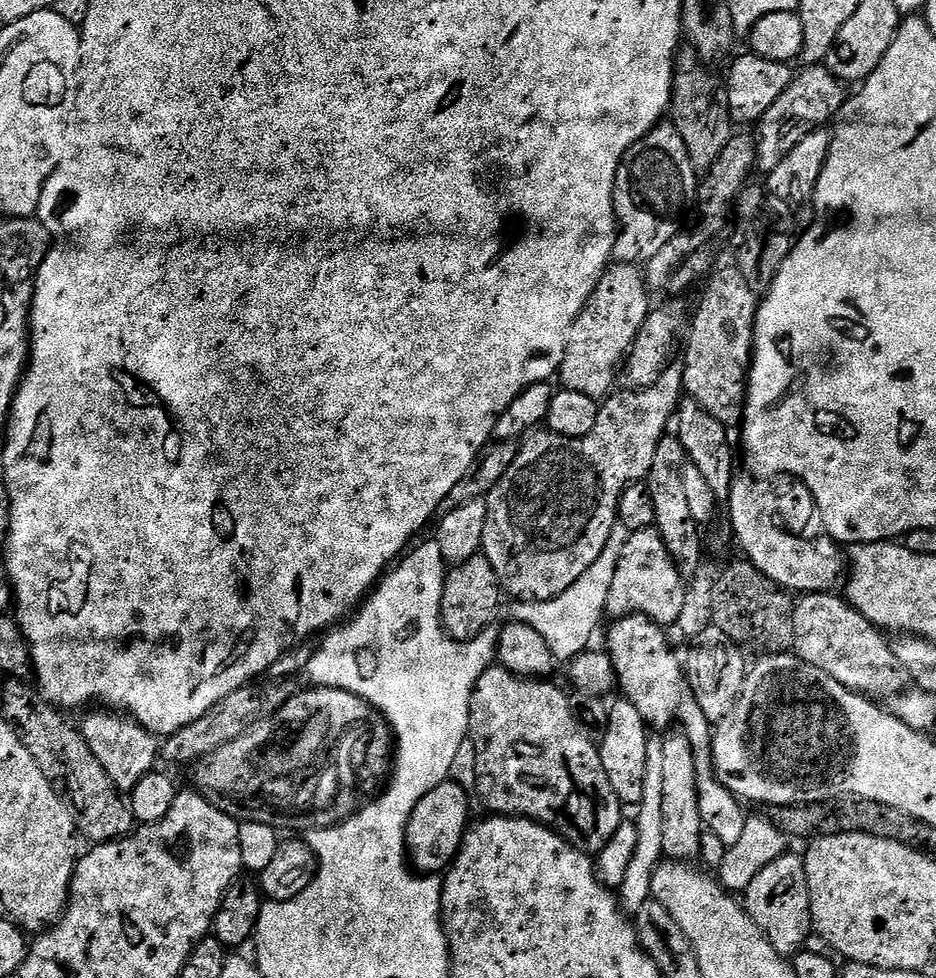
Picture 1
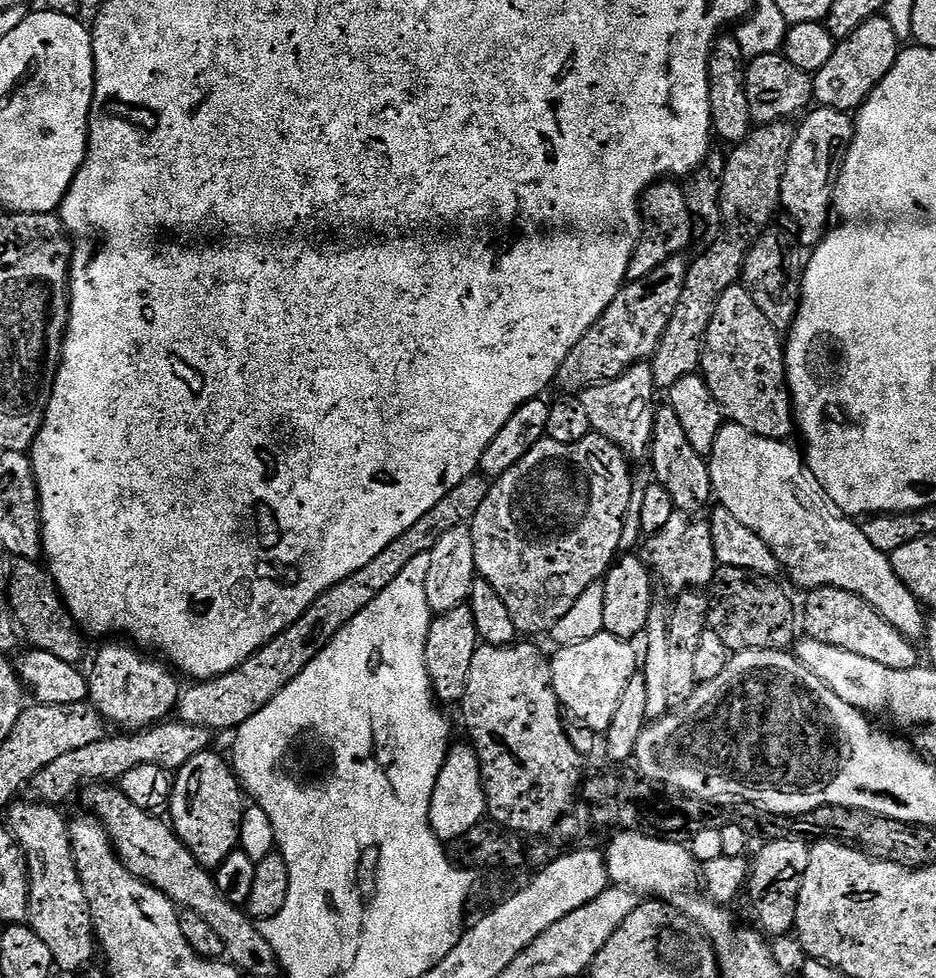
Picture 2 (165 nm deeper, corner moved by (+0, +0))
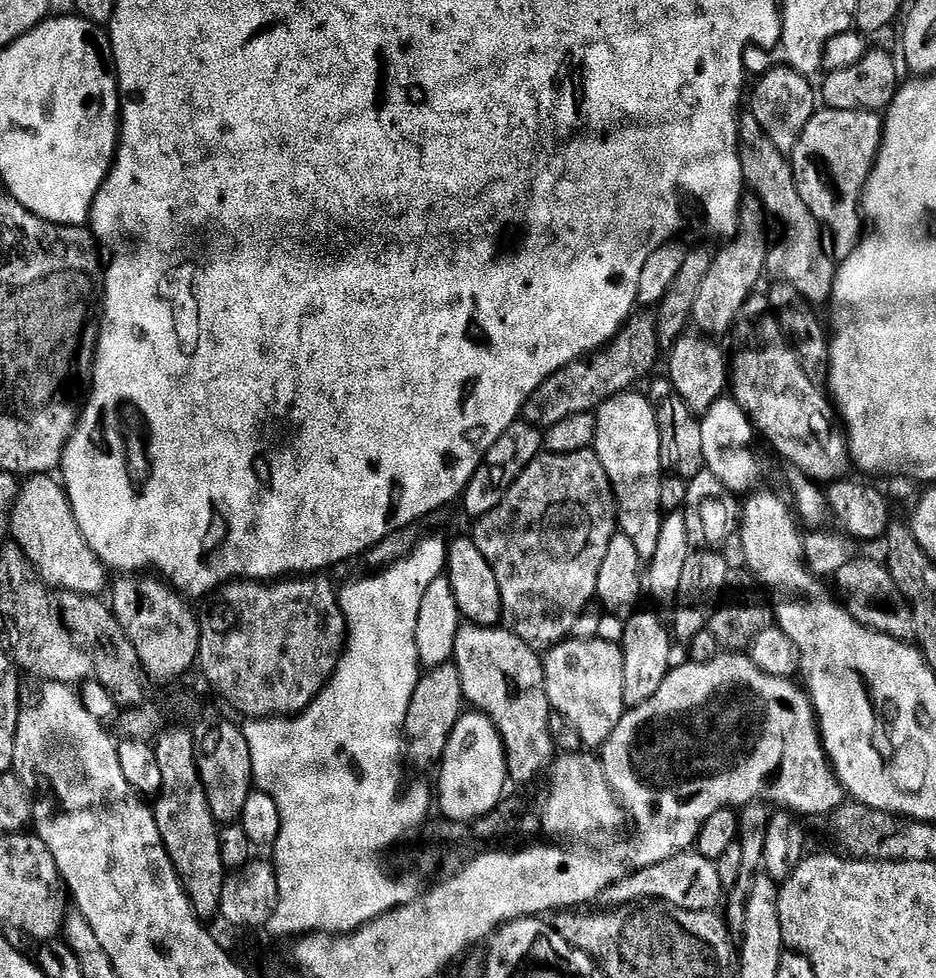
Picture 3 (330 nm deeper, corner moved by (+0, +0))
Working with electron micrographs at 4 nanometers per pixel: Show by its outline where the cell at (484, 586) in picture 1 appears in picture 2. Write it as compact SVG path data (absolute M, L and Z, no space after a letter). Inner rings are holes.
M467 603L459 604L454 610L439 613L433 619L426 638L426 664L428 676L432 680L432 695L441 705L459 705L463 701L470 662L474 662L474 654L480 643L476 614Z

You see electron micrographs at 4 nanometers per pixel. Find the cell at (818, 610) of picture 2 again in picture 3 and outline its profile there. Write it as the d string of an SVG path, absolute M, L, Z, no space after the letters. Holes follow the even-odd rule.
M857 558L847 562L846 566L834 575L835 591L843 606L862 626L875 632L886 634L895 640L912 642L916 639L914 614L898 586L894 586L894 578L890 578L887 567L876 560Z

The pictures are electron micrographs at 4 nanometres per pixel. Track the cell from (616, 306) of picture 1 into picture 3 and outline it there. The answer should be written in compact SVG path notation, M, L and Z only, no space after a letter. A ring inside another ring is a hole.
M640 390L620 392L610 398L601 408L596 409L596 442L594 451L598 462L602 462L602 470L606 470L606 478L610 478L612 492L616 496L616 519L619 531L630 542L634 542L641 561L654 558L654 549L658 546L658 530L664 525L665 512L660 509L658 490L664 467L662 466L662 442L658 438L658 418L656 407L650 403L647 395Z

